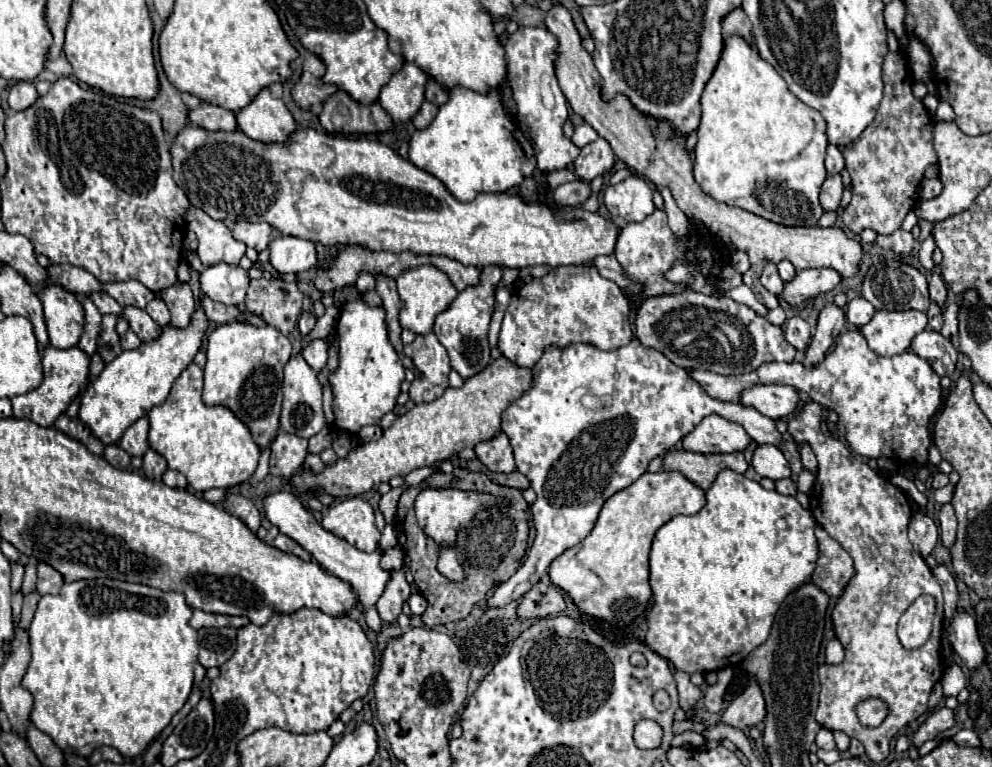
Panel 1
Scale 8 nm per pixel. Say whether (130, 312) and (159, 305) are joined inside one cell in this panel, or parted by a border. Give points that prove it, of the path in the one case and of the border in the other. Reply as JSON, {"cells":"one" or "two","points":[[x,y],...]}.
{"cells":"two","points":[[145,309],[147,311],[147,314],[149,314],[149,316],[151,316],[151,318],[153,318],[153,320],[159,326],[162,327]]}

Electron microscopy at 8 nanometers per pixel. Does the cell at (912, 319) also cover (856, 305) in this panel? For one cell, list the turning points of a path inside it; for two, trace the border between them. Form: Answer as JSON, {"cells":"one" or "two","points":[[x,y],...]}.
{"cells":"two","points":[[860,329],[863,326],[865,326],[865,324],[868,324],[871,321],[871,318],[873,318],[873,316],[875,315],[876,310]]}

